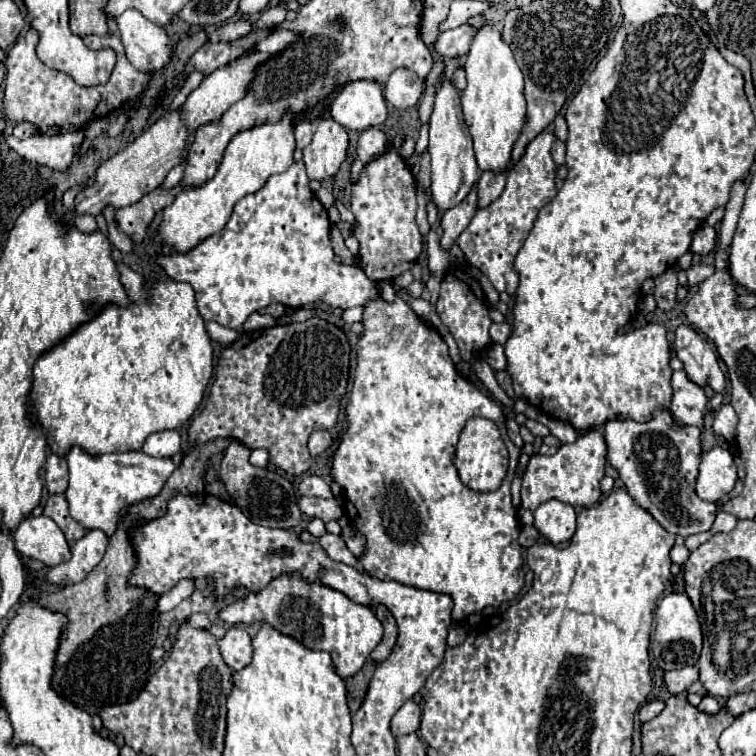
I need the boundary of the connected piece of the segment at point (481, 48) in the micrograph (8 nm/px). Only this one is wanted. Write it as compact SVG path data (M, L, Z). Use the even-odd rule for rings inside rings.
M484 24L470 46L466 64L468 86L462 92L464 122L468 124L470 136L474 140L474 152L480 170L504 172L512 162L512 148L520 136L526 120L526 100L524 100L524 78L514 60L508 44L502 42L500 32L490 24Z

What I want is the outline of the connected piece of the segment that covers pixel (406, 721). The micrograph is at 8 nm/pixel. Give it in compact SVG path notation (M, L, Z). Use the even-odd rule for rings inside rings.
M408 700L402 704L402 708L394 714L392 722L390 722L390 732L398 738L398 736L404 736L404 734L412 734L420 728L420 716L422 716L422 710L420 706L414 702L414 700Z

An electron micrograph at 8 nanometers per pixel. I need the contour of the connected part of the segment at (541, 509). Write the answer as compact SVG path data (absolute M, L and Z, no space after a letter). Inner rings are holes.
M552 498L536 508L534 526L552 544L560 544L560 542L566 542L572 538L572 534L576 530L576 512L570 504Z

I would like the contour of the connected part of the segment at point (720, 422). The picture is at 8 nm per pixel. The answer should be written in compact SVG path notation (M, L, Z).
M724 404L714 416L714 432L730 442L736 436L736 426L738 426L738 416L734 408L730 404Z

